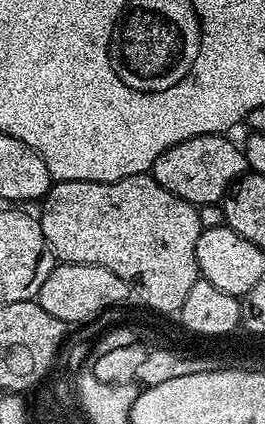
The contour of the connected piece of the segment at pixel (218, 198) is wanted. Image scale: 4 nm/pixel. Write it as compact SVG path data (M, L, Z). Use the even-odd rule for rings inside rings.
M225 134L201 135L188 141L180 141L180 145L172 145L156 157L152 174L154 180L168 193L176 193L184 201L203 207L209 203L221 204L226 190L242 175L247 174L246 153Z

